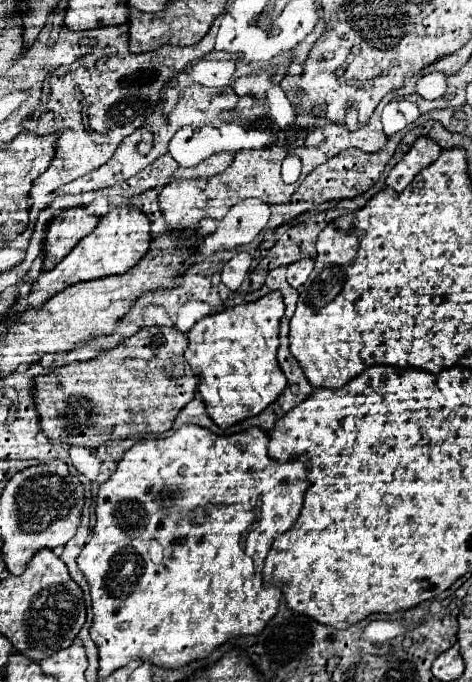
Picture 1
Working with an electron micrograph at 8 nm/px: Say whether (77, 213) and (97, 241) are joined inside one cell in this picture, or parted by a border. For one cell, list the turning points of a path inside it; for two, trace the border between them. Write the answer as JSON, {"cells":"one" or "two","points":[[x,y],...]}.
{"cells":"two","points":[[44,269],[51,270],[58,262],[61,262],[84,236],[92,233],[92,230],[98,226],[101,216]]}

